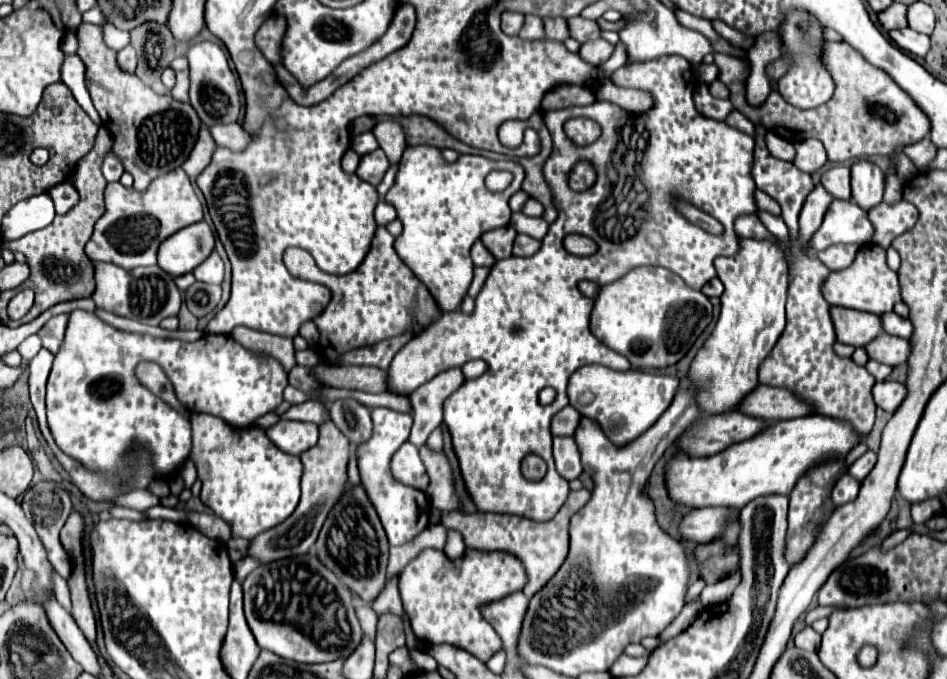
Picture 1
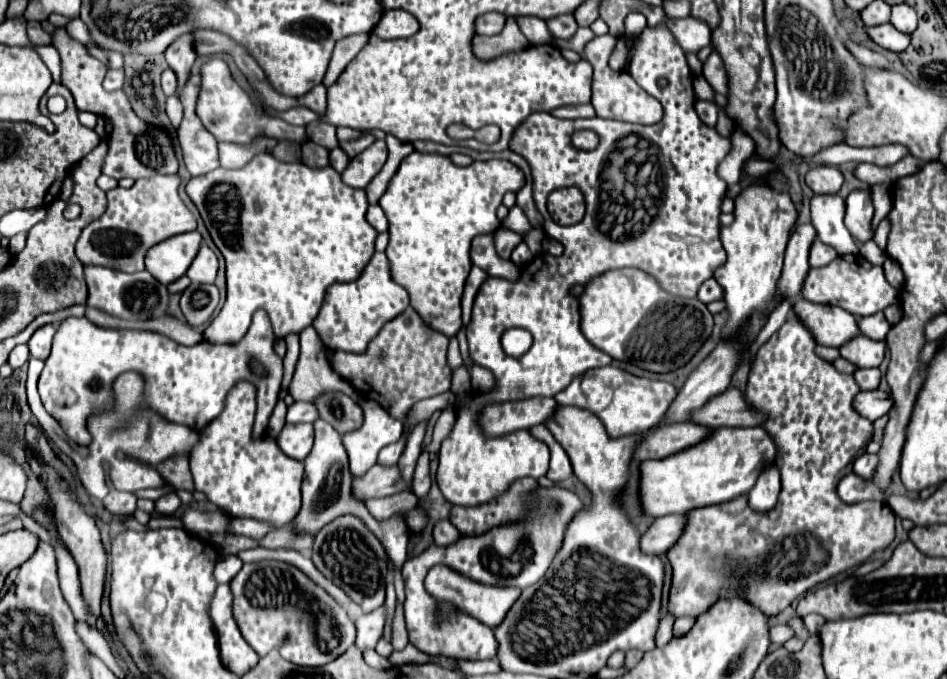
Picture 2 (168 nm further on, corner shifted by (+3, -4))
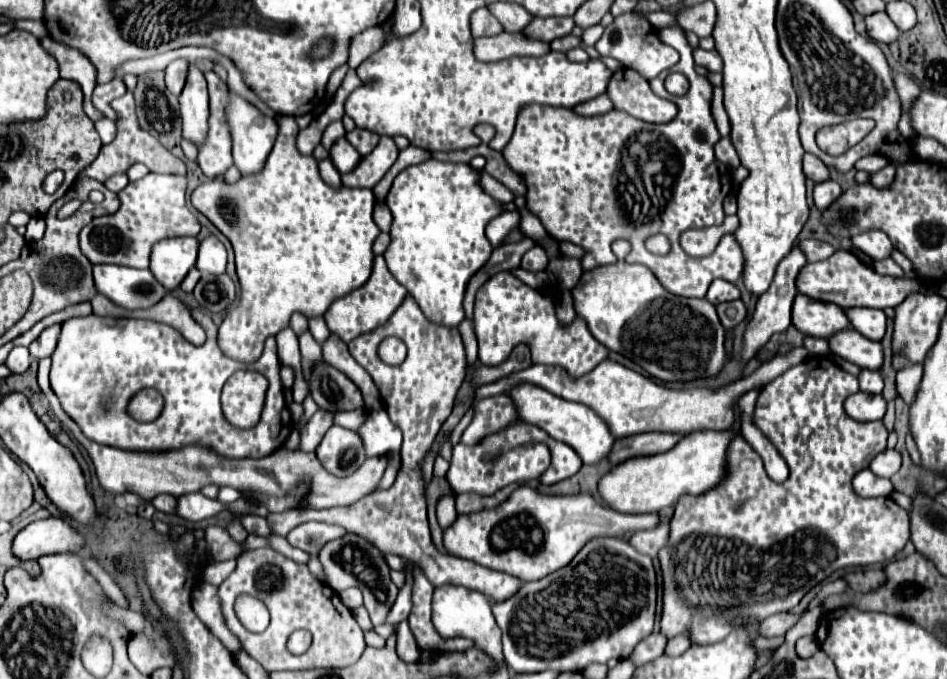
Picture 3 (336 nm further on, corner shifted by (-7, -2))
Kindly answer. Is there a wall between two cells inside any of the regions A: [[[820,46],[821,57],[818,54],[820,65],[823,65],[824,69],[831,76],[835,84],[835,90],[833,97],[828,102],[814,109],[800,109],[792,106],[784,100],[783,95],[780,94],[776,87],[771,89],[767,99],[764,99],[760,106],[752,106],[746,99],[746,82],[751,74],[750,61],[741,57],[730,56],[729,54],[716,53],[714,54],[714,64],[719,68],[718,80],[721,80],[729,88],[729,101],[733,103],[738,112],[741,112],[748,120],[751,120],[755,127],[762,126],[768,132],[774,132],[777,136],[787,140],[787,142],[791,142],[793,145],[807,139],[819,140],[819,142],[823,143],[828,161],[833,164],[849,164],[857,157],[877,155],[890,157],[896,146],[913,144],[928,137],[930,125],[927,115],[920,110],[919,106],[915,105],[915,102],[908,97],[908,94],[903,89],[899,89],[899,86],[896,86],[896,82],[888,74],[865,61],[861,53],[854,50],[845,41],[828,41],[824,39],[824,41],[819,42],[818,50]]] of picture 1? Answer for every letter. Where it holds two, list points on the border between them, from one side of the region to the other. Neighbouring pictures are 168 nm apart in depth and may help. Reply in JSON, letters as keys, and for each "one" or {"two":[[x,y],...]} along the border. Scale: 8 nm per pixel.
{"A":"one"}

